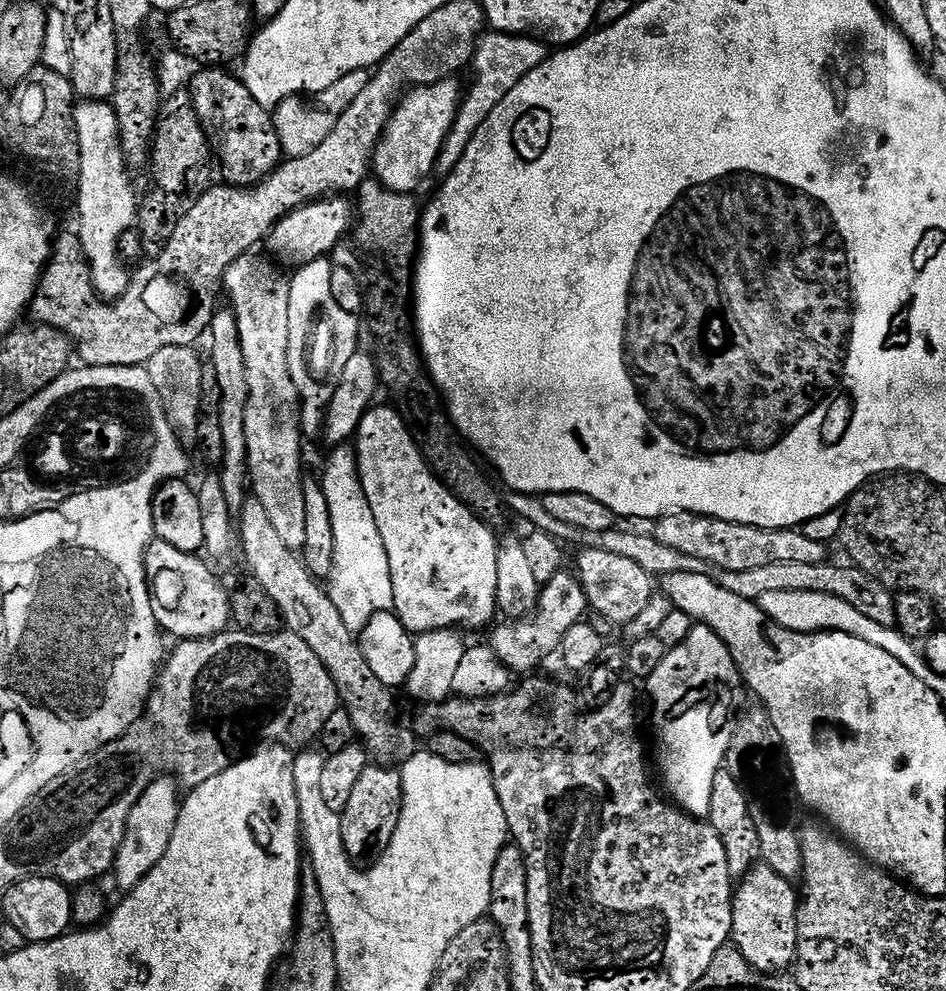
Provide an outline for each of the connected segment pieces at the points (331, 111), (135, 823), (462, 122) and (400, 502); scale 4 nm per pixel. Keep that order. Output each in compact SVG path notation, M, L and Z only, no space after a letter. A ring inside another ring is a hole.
M359 68L338 78L338 82L334 82L334 86L330 86L326 90L310 92L302 96L288 96L283 100L272 112L272 121L274 130L278 130L278 142L282 142L285 157L310 154L310 150L314 150L314 146L323 142L334 130L338 118L342 118L346 106L350 106L350 102L354 102L354 98L358 98L358 94L362 94L369 79L369 73L365 69Z
M165 774L155 780L144 791L142 798L130 810L130 818L126 822L126 830L122 842L118 846L114 877L116 884L123 890L131 890L166 854L166 846L170 846L170 838L174 834L174 826L178 822L178 814L182 803L182 792L176 789L177 781L171 775Z
M495 30L481 35L470 61L471 71L476 73L472 76L472 85L469 88L467 85L463 93L454 126L450 126L450 134L436 159L434 172L437 177L451 174L454 166L458 166L462 154L466 154L466 146L470 146L470 138L474 138L478 126L490 118L490 110L494 110L494 106L498 106L498 102L502 102L502 98L506 98L506 94L514 90L514 86L518 86L518 82L522 82L522 78L526 78L526 74L530 74L530 70L534 70L534 66L541 64L549 55L549 45L540 38L511 36L509 32Z
M387 407L369 408L356 430L354 447L360 485L366 494L366 502L370 502L370 514L374 514L374 522L378 522L378 534L382 534L382 542L390 558L390 578L394 586L392 607L396 617L413 634L444 628L487 629L498 616L497 537L492 537L493 529L432 473L432 468L424 460L424 453L412 437L409 421L395 407Z

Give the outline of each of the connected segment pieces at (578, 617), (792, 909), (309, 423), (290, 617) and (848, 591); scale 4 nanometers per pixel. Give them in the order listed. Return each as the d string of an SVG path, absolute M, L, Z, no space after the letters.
M572 570L559 572L554 574L554 578L550 578L548 584L541 587L540 600L537 602L534 612L515 622L497 623L491 629L493 632L490 647L496 653L496 657L504 661L513 673L531 673L533 670L539 669L536 667L551 652L553 655L559 649L566 630L570 630L570 626L581 623L589 612L586 590L580 584L579 576Z
M757 862L745 876L739 877L732 898L732 935L730 940L742 954L742 958L746 958L748 965L756 972L784 974L797 963L800 902L801 897L798 895L797 885L793 881L787 880L782 874L778 874L778 870L774 870L766 863Z
M320 257L314 262L301 265L290 280L290 305L289 305L289 349L287 351L287 362L290 365L290 374L301 398L301 429L308 437L318 436L324 425L324 416L328 407L328 401L332 398L332 392L328 391L320 383L313 383L306 375L306 356L310 356L310 348L306 348L306 336L308 332L322 320L336 322L336 346L332 350L334 365L338 366L341 372L346 367L346 361L351 359L356 351L359 351L358 344L358 320L359 317L352 312L342 310L338 302L334 301L331 293L330 274L333 270L333 263L327 257Z
M255 494L249 495L245 499L242 510L238 514L238 548L239 551L244 551L244 560L248 563L247 571L254 578L258 578L258 582L262 582L266 594L270 594L270 598L274 598L274 602L278 602L278 610L282 610L282 618L287 631L302 638L302 642L306 642L306 646L310 646L310 650L314 650L314 654L318 654L322 666L326 666L336 687L339 703L342 705L343 711L344 708L348 711L348 716L352 719L357 734L361 736L357 737L369 753L375 759L377 756L380 759L377 761L384 766L400 766L404 761L411 760L413 756L417 755L418 737L411 727L403 728L400 725L400 720L396 717L396 704L392 701L393 689L378 682L378 678L374 678L374 670L370 670L370 662L366 662L366 654L362 654L360 649L357 633L346 630L346 622L342 622L342 614L338 614L338 606L334 606L329 589L325 585L323 588L320 585L323 583L310 574L310 570L304 565L301 553L290 550L290 546L286 546L286 541L277 533L266 509L262 506L262 502L258 502Z
M509 491L506 496L506 508L509 513L513 512L516 516L521 516L526 523L537 532L545 532L551 536L555 536L557 540L565 542L567 545L580 544L583 549L597 548L598 550L606 550L606 554L618 554L618 558L630 558L630 562L638 562L638 566L642 566L642 570L646 570L653 578L659 578L666 574L702 574L706 573L710 578L714 578L714 582L718 582L718 586L723 586L725 590L731 590L733 594L738 594L738 598L746 598L747 600L759 601L765 594L786 594L786 590L794 590L795 592L809 592L810 594L830 594L834 598L842 598L842 602L850 602L850 606L854 606L854 610L858 610L862 614L866 614L866 618L870 618L870 622L878 622L878 626L886 626L887 628L896 628L896 597L886 586L882 586L871 576L866 574L860 568L855 566L847 566L843 568L840 564L832 564L833 562L825 562L822 564L807 564L803 562L770 562L770 566L758 566L754 570L722 570L722 566L714 566L713 564L704 564L702 558L690 558L690 554L682 554L678 550L672 550L670 546L666 546L662 542L656 540L655 535L639 536L636 532L623 532L620 526L599 532L598 530L580 530L578 526L569 526L567 522L561 522L559 518L553 518L549 512L544 509L544 501L539 495L529 494L527 492Z

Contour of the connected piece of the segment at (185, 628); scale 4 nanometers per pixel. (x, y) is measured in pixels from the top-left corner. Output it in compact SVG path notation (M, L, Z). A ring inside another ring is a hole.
M158 539L148 543L148 549L144 555L144 569L148 579L148 593L154 610L154 618L165 633L176 636L177 641L201 640L216 636L220 632L227 632L232 619L232 602L229 589L220 585L220 580L208 569L209 561L199 555L182 550L174 550L170 542L162 542Z

